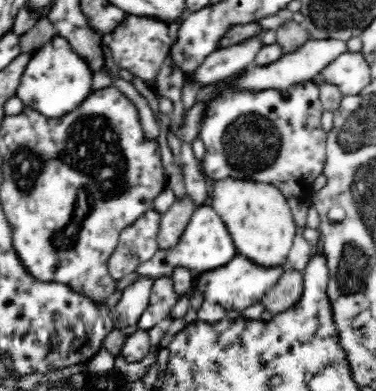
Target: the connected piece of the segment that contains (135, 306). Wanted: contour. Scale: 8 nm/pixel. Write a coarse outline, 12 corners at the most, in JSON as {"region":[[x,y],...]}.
{"region":[[140,276],[112,310],[115,329],[139,323],[153,280]]}

